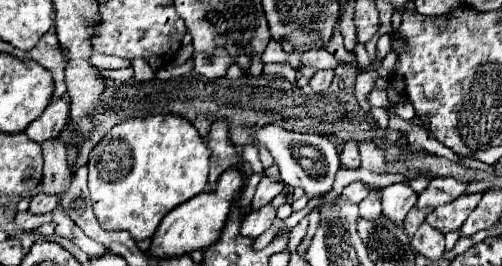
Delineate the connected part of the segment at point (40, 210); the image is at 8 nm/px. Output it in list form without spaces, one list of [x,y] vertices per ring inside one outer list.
[[[37,193],[37,195],[31,197],[29,213],[45,215],[45,213],[51,213],[55,205],[57,205],[57,197],[51,197],[51,195],[45,195],[45,193]]]

